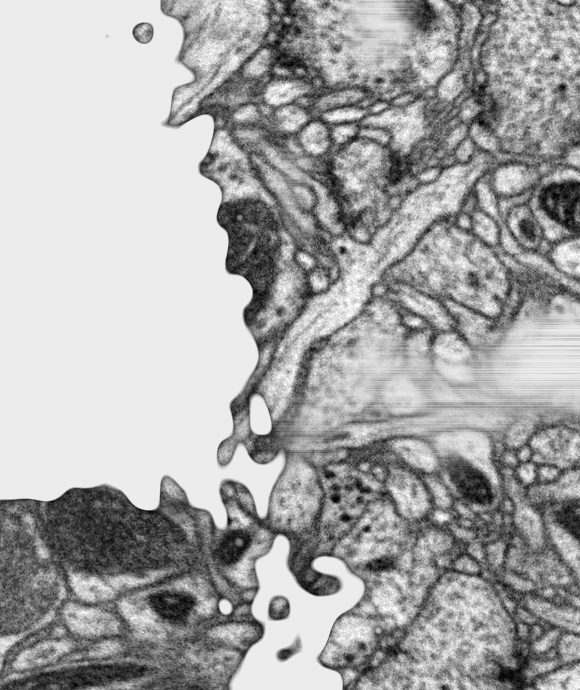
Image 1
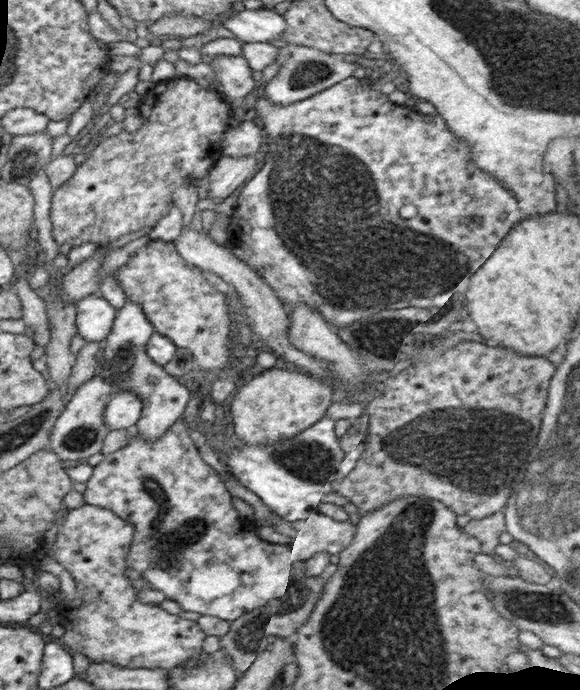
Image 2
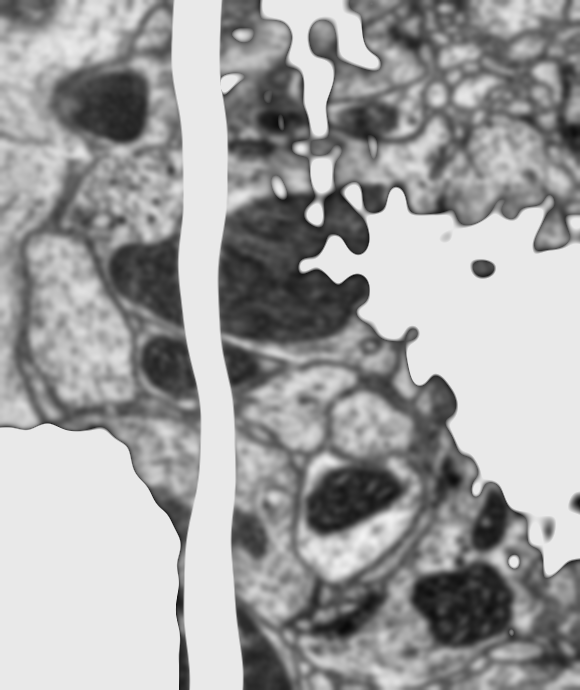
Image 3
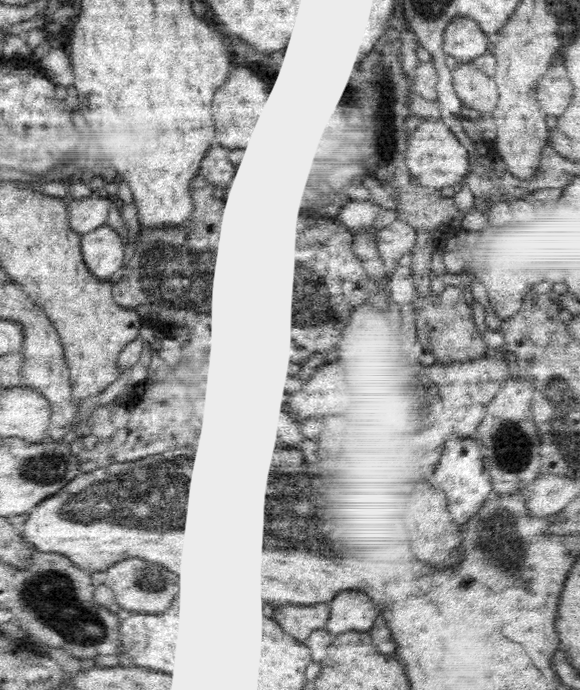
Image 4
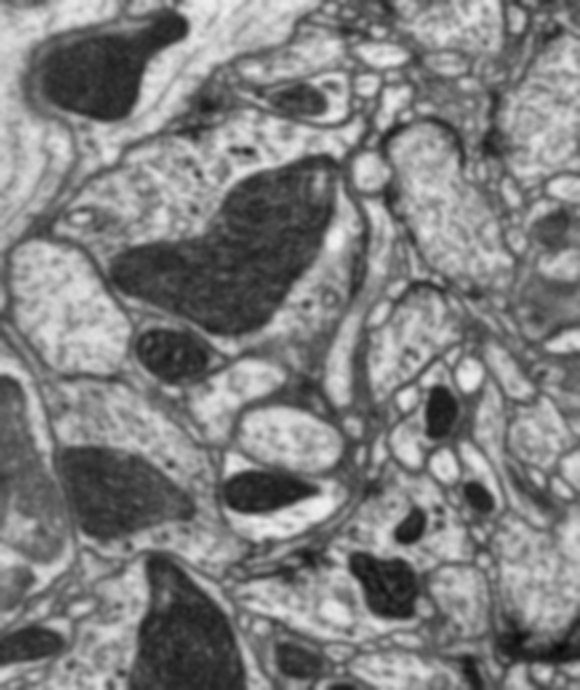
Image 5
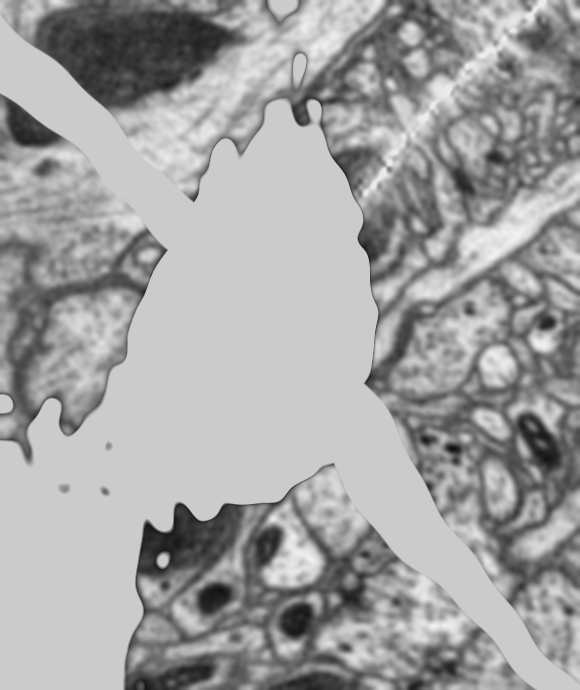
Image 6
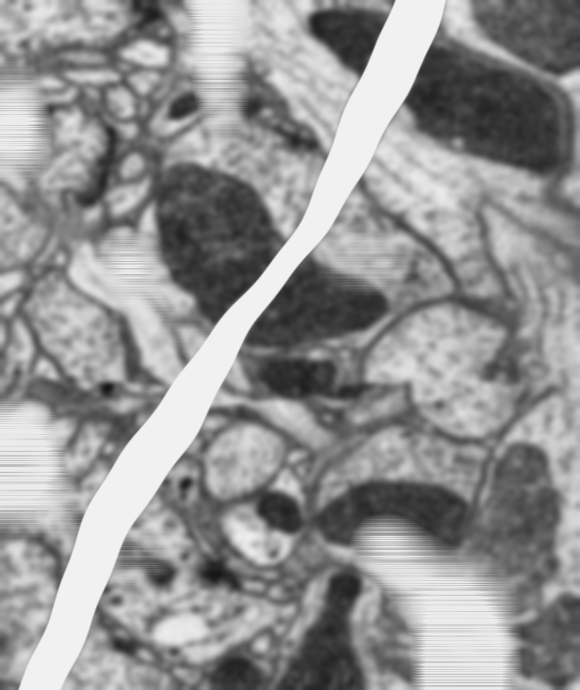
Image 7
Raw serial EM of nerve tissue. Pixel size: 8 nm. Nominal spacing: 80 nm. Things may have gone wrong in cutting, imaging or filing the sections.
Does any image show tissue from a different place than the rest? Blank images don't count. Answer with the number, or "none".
4

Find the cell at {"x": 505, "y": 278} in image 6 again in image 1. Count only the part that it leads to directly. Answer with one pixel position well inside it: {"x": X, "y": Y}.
{"x": 429, "y": 308}

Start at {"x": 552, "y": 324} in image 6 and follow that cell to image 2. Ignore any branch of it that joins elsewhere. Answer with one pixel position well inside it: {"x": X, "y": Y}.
{"x": 95, "y": 316}

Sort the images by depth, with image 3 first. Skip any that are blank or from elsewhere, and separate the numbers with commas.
3, 5, 2, 7, 1, 6

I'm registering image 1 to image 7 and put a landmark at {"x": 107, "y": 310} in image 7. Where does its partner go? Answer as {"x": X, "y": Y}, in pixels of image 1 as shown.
{"x": 328, "y": 338}

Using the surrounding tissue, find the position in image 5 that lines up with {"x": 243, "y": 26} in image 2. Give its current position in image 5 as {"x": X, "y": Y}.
{"x": 384, "y": 60}

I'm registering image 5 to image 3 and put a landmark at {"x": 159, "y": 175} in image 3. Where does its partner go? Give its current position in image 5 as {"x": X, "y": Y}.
{"x": 185, "y": 172}

